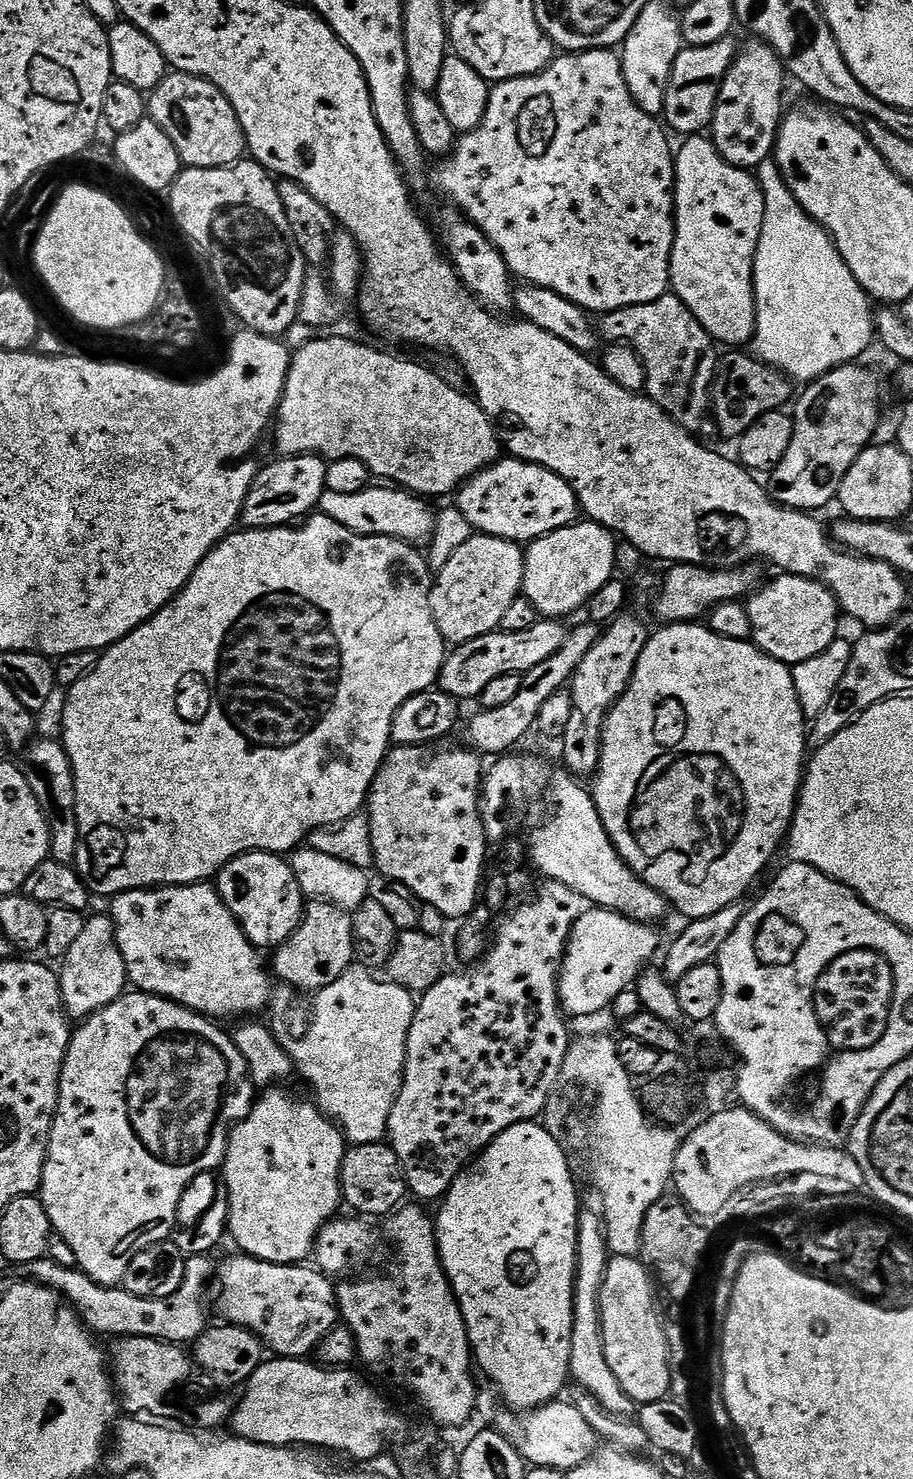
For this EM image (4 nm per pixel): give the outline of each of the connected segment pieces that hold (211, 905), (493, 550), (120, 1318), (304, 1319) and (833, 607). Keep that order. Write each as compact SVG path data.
M211 883L202 884L174 884L171 886L157 886L154 888L135 888L133 892L121 892L111 901L112 912L110 919L116 931L118 950L122 950L122 962L126 962L126 974L129 985L133 989L146 992L150 996L160 996L163 1000L173 1000L183 1008L190 1008L193 1012L199 1012L201 1016L220 1018L216 1016L240 1016L236 1018L248 1018L251 1012L260 1012L264 1007L269 1007L274 996L273 977L269 969L260 961L261 953L246 938L246 934L240 929L240 923L234 918L234 914L224 904L224 899L216 891Z
M473 534L464 545L454 550L446 566L435 573L430 598L434 622L445 642L452 646L465 644L499 629L510 602L521 595L524 586L524 554L525 549L517 541L483 534Z
M211 1255L187 1257L186 1278L182 1286L178 1286L178 1290L170 1294L170 1298L138 1298L138 1294L130 1294L122 1286L94 1282L94 1278L81 1272L79 1267L58 1266L51 1258L30 1262L26 1266L26 1272L29 1281L55 1288L80 1317L84 1327L97 1337L154 1338L161 1340L163 1344L188 1346L198 1339L210 1324L207 1314L204 1313L204 1287L207 1284L209 1287L214 1276L212 1259Z
M235 1255L221 1268L219 1265L214 1280L219 1319L250 1330L263 1342L265 1349L272 1351L273 1348L277 1357L311 1357L326 1334L338 1324L333 1281L312 1266L271 1264L265 1260L255 1260L253 1256Z
M780 574L777 580L766 584L757 587L746 600L752 631L750 640L761 652L791 666L814 658L814 654L822 654L830 642L838 639L836 631L840 628L842 613L836 595L825 584L787 574Z

